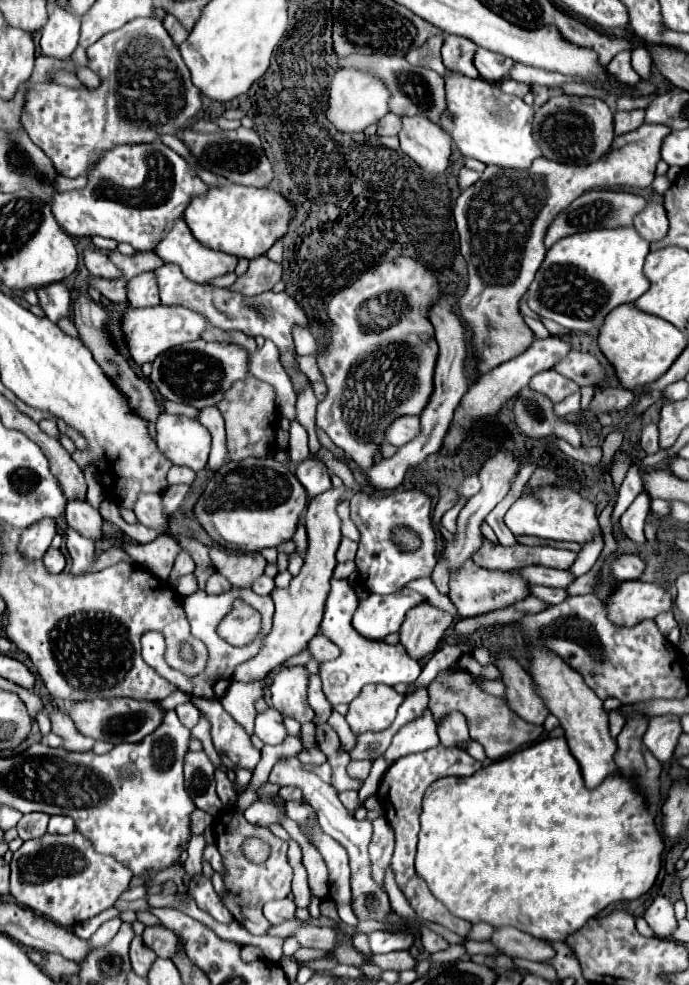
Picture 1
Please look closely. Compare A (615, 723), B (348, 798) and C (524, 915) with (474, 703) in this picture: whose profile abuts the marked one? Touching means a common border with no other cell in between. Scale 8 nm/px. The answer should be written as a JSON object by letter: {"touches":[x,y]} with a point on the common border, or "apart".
{"A":"apart","B":"apart","C":{"touches":[517,750]}}

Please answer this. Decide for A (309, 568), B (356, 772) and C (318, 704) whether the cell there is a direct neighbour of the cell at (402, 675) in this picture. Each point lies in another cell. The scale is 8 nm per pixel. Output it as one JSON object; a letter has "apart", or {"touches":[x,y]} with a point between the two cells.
{"A":{"touches":[325,604]},"B":"apart","C":{"touches":[322,690]}}

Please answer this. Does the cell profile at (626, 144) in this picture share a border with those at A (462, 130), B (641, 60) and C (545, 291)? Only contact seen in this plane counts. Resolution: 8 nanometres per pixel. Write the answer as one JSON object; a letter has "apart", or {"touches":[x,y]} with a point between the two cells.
{"A":{"touches":[514,168]},"B":"apart","C":{"touches":[536,272]}}

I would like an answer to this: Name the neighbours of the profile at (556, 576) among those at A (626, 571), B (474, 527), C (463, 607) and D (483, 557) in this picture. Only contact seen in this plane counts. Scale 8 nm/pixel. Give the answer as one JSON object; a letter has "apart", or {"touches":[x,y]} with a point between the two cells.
{"A":"apart","B":"apart","C":{"touches":[524,577]},"D":{"touches":[545,566]}}

